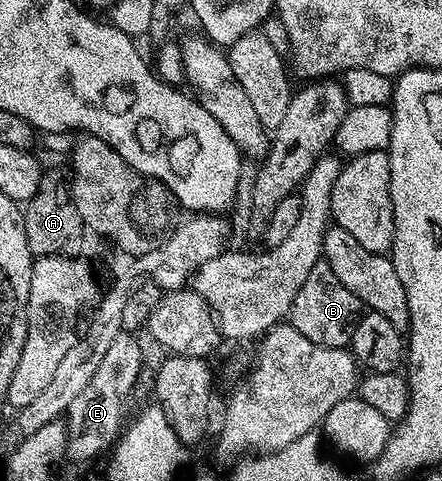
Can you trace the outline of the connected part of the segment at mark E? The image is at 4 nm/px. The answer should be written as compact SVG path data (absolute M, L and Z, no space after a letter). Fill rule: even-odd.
M122 331L117 335L117 339L106 349L106 354L102 356L101 363L86 388L70 403L65 414L65 421L69 426L65 454L68 462L91 461L103 452L104 456L123 431L128 420L127 404L131 401L131 392L143 373L143 349L135 337L138 336L131 331Z

